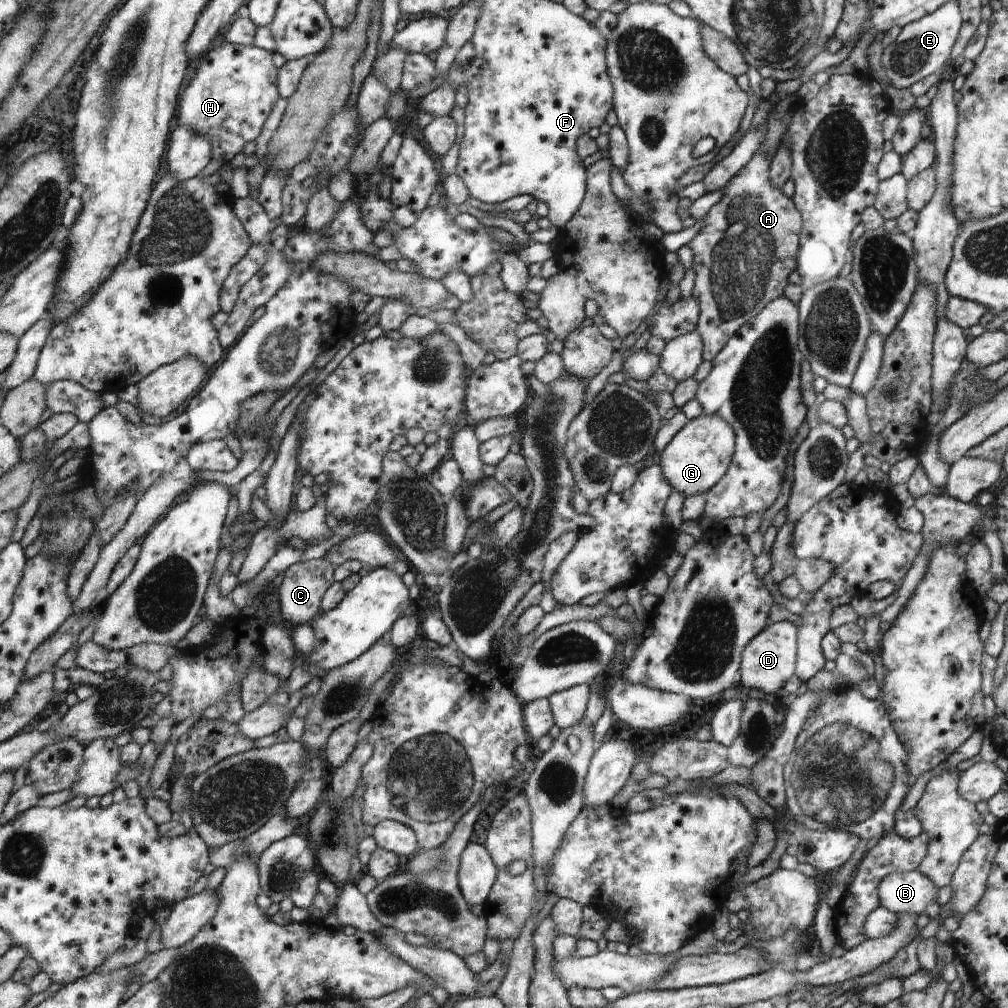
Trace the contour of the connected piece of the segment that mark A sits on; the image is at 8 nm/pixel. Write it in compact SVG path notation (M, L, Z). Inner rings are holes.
M756 152L754 158L728 182L722 192L722 200L702 220L702 230L688 242L694 254L696 282L692 293L700 308L696 332L702 340L703 361L712 361L717 357L746 322L757 317L766 304L774 302L774 298L783 296L788 274L796 271L802 216L793 198L786 198L781 188L770 182L770 166L770 162Z

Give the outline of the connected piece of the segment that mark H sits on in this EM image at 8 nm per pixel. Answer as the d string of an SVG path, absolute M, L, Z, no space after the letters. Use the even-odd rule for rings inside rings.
M227 43L218 48L212 48L206 56L198 60L186 90L183 90L182 102L178 106L178 125L192 128L198 134L206 136L212 146L212 159L224 158L234 162L234 158L238 158L238 154L242 154L242 150L245 150L245 145L256 141L256 138L260 136L264 122L268 120L276 100L281 97L277 86L278 76L279 71L274 65L273 53L261 47Z

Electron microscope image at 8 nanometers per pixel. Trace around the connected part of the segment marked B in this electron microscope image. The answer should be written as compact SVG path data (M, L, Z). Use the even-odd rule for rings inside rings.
M914 870L908 873L888 874L878 884L880 905L894 914L923 914L928 904L936 904L938 886L932 880Z

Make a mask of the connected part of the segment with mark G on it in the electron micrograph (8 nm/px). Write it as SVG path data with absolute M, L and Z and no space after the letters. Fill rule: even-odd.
M702 412L690 420L662 450L659 466L665 472L674 491L680 492L684 497L703 494L713 489L728 473L735 442L736 434L730 422L724 422L716 414Z

